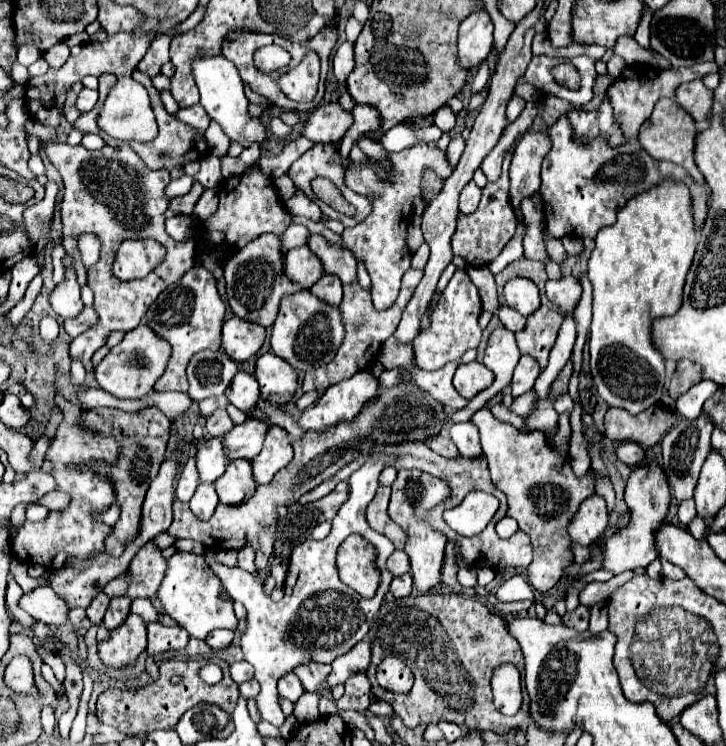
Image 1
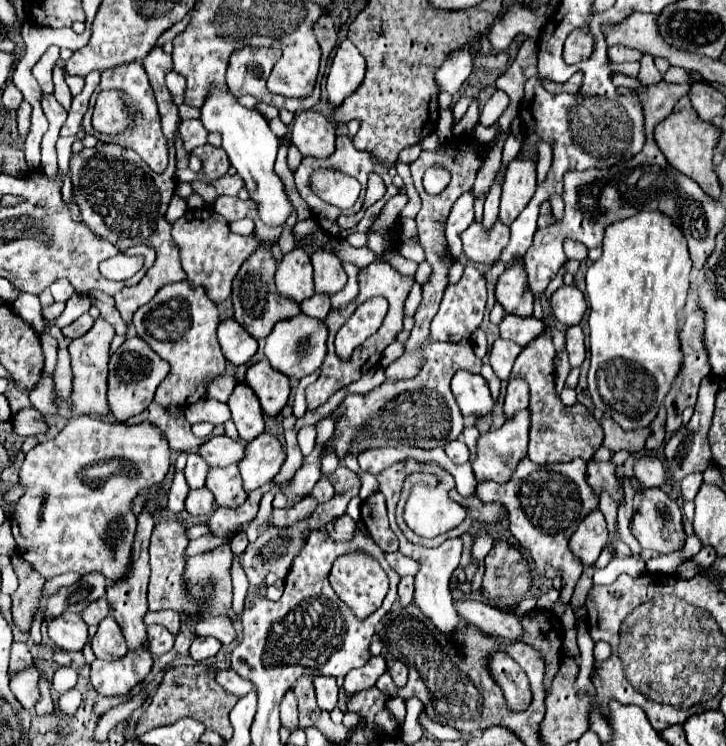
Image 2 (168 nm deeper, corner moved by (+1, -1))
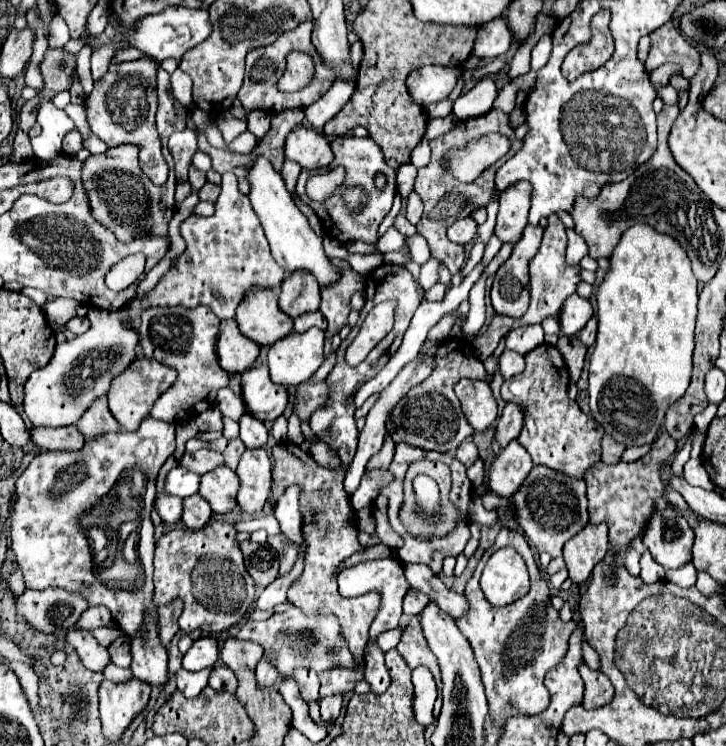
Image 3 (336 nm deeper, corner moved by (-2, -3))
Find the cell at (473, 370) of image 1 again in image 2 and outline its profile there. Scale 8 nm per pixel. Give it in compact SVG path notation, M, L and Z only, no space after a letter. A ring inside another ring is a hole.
M456 371L452 377L452 393L462 415L486 415L492 411L494 401L490 397L488 383L482 375L468 371Z

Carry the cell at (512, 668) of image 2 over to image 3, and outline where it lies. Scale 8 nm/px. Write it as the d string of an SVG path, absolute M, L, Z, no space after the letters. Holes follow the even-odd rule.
M501 529L495 543L483 553L473 577L467 581L465 587L465 599L469 601L469 611L465 615L461 615L457 621L457 627L461 629L461 633L469 639L473 651L475 651L475 659L481 667L481 677L483 677L483 685L485 685L485 693L487 693L487 701L489 701L489 717L493 721L493 725L503 727L505 721L513 715L531 715L533 709L547 709L549 703L549 695L547 689L543 685L545 673L555 667L555 663L559 663L559 659L563 659L563 653L567 653L569 647L569 635L575 629L575 623L563 623L559 619L559 613L555 611L555 607L551 605L551 595L549 595L549 587L547 581L541 577L533 553L527 545L527 539L521 533L509 531L509 529ZM501 547L515 547L527 567L529 567L529 575L531 575L531 589L523 599L517 599L515 603L495 609L491 607L491 603L487 603L481 587L479 587L479 577L481 571L485 567L485 561Z

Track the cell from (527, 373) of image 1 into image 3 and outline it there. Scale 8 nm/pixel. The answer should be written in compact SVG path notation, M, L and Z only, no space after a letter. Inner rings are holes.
M507 403L497 425L495 425L495 439L501 449L509 445L509 441L519 437L519 431L523 427L523 411L515 407L515 403Z

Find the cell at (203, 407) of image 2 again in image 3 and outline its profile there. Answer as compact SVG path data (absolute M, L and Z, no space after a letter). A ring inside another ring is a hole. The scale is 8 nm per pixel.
M223 417L223 425L225 425L225 427L223 427L223 437L225 437L227 441L239 437L239 423L237 423L237 421Z

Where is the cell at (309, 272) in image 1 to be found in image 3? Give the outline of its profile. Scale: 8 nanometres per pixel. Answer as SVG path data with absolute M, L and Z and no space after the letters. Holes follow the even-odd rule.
M297 271L295 275L287 277L279 291L279 307L289 317L299 317L309 311L317 311L321 303L321 291L311 275L303 275Z

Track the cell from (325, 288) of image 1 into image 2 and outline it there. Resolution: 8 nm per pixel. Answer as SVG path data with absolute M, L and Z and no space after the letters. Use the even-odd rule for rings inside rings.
M314 293L310 299L302 301L302 313L308 317L316 317L316 319L326 319L328 311L330 311L330 295L328 293Z

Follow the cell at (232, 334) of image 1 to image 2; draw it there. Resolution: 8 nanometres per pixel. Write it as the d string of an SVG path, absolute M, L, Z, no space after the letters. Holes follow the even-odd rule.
M234 319L220 323L218 341L222 345L224 357L234 365L248 363L258 349L258 341L248 331L244 331Z

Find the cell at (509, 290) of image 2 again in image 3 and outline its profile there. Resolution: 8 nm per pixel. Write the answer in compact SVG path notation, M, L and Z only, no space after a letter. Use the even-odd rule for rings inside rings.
M527 225L521 241L513 247L511 257L499 267L493 287L491 287L491 303L495 313L519 319L529 307L529 275L527 263L539 249L543 235L541 225Z

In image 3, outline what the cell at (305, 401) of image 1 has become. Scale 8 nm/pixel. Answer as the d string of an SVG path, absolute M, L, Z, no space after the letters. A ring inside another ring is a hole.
M282 415L278 417L273 424L271 433L277 442L285 441L287 439L288 421Z

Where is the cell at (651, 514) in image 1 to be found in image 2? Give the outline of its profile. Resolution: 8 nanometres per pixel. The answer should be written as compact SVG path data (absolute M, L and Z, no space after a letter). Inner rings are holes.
M660 487L642 489L634 495L634 517L630 523L630 531L642 549L652 549L660 553L678 551L686 539L682 529L682 511Z

